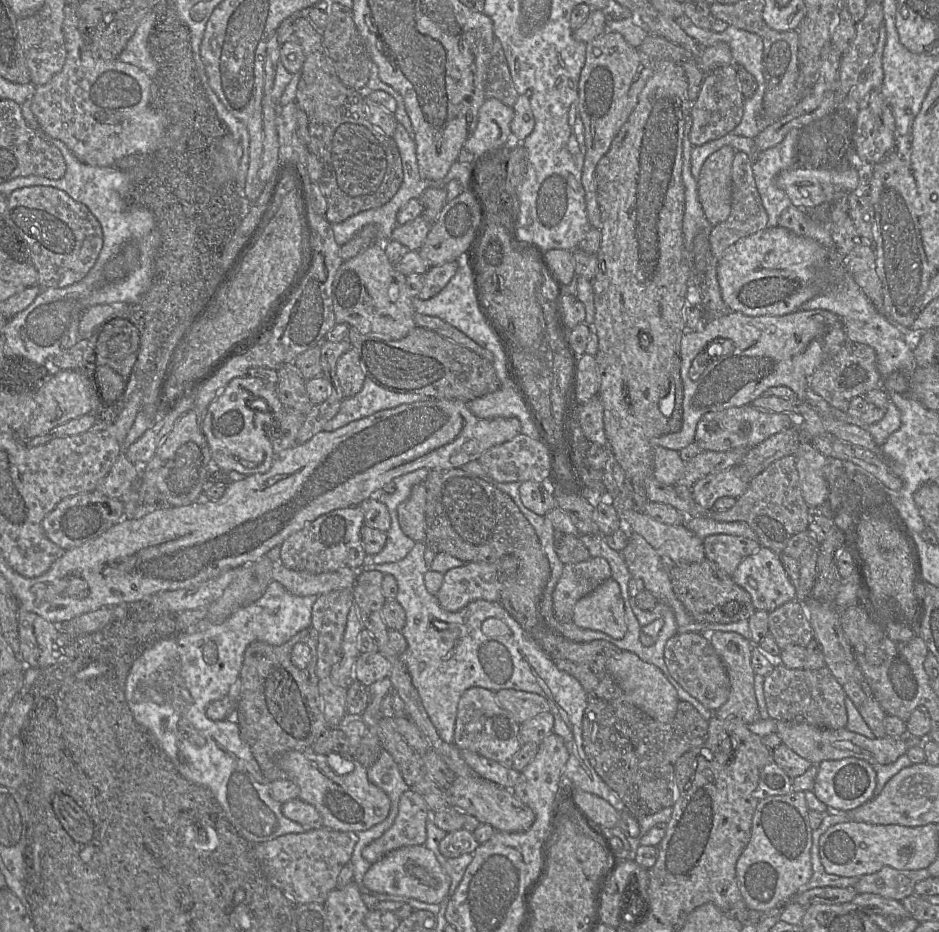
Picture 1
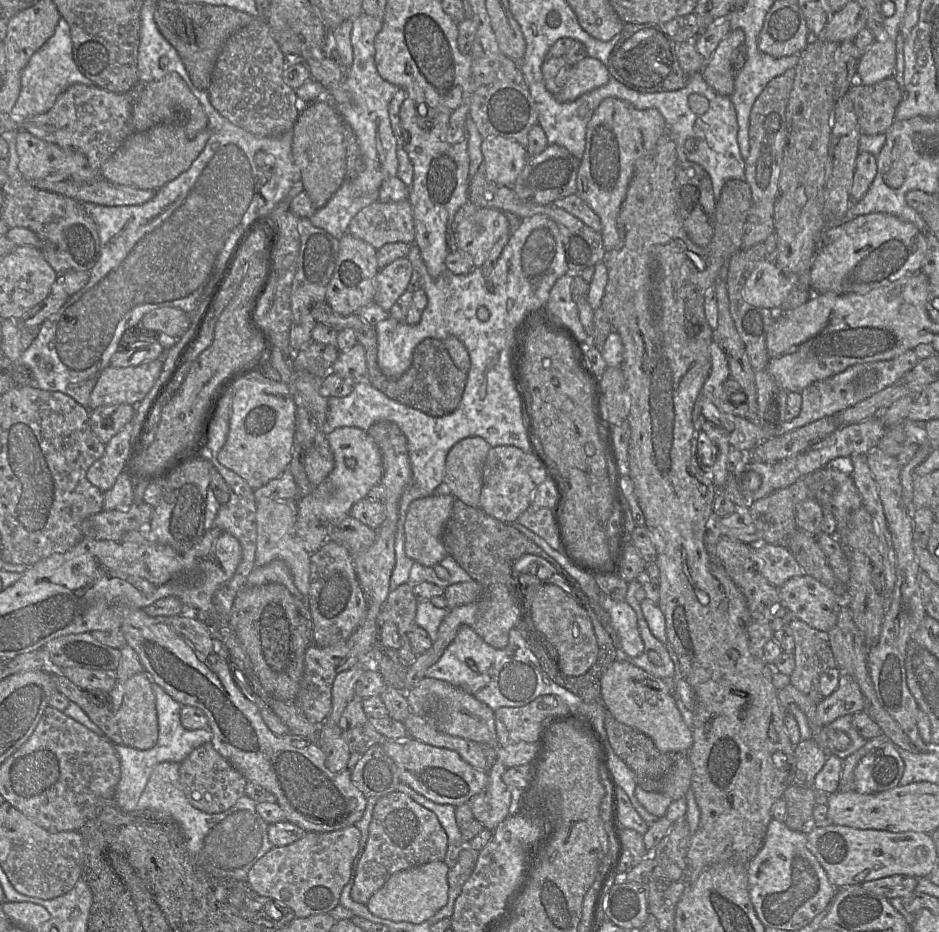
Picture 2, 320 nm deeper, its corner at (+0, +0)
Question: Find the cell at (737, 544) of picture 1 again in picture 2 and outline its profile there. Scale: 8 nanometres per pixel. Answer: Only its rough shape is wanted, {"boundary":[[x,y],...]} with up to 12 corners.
{"boundary":[[752,547],[757,569],[775,587],[804,574],[787,547]]}

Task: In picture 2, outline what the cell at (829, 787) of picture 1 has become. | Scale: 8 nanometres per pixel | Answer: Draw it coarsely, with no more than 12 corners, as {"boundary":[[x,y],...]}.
{"boundary":[[892,741],[854,770],[855,791],[898,786],[904,761]]}

